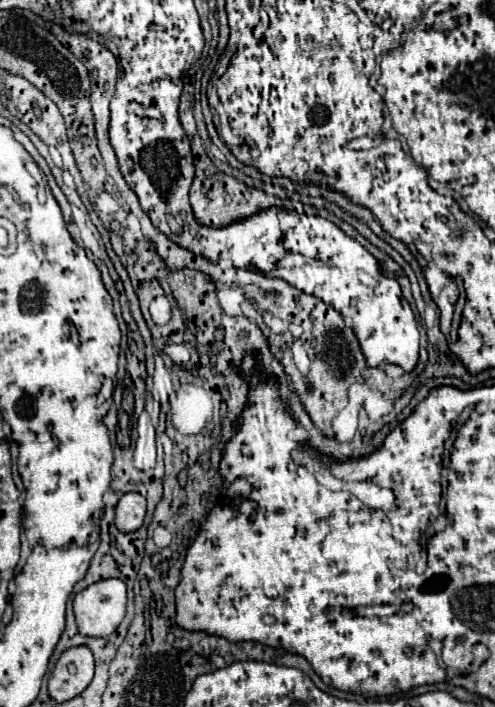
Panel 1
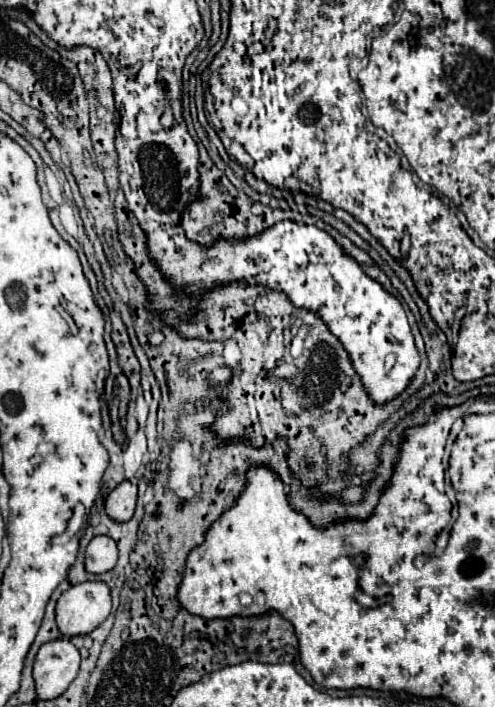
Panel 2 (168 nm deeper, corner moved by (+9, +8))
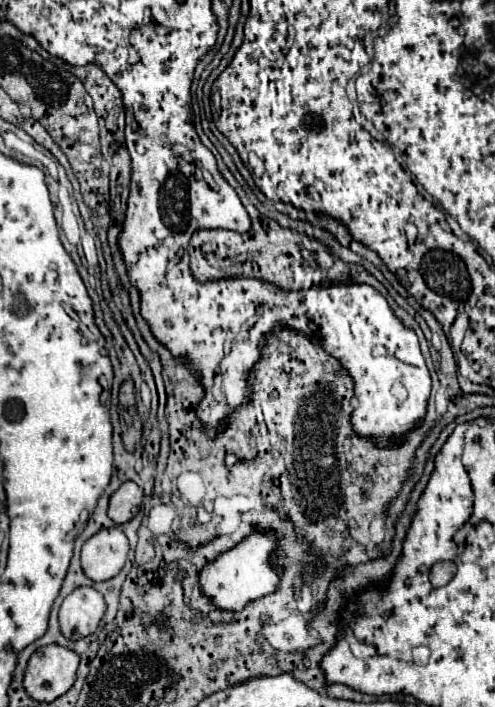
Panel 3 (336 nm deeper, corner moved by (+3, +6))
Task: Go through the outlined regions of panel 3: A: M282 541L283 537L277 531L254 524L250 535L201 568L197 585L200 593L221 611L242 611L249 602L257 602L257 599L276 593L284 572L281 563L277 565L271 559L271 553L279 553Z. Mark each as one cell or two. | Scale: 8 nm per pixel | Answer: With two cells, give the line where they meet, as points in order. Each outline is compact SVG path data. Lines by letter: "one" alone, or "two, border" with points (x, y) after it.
A: one

